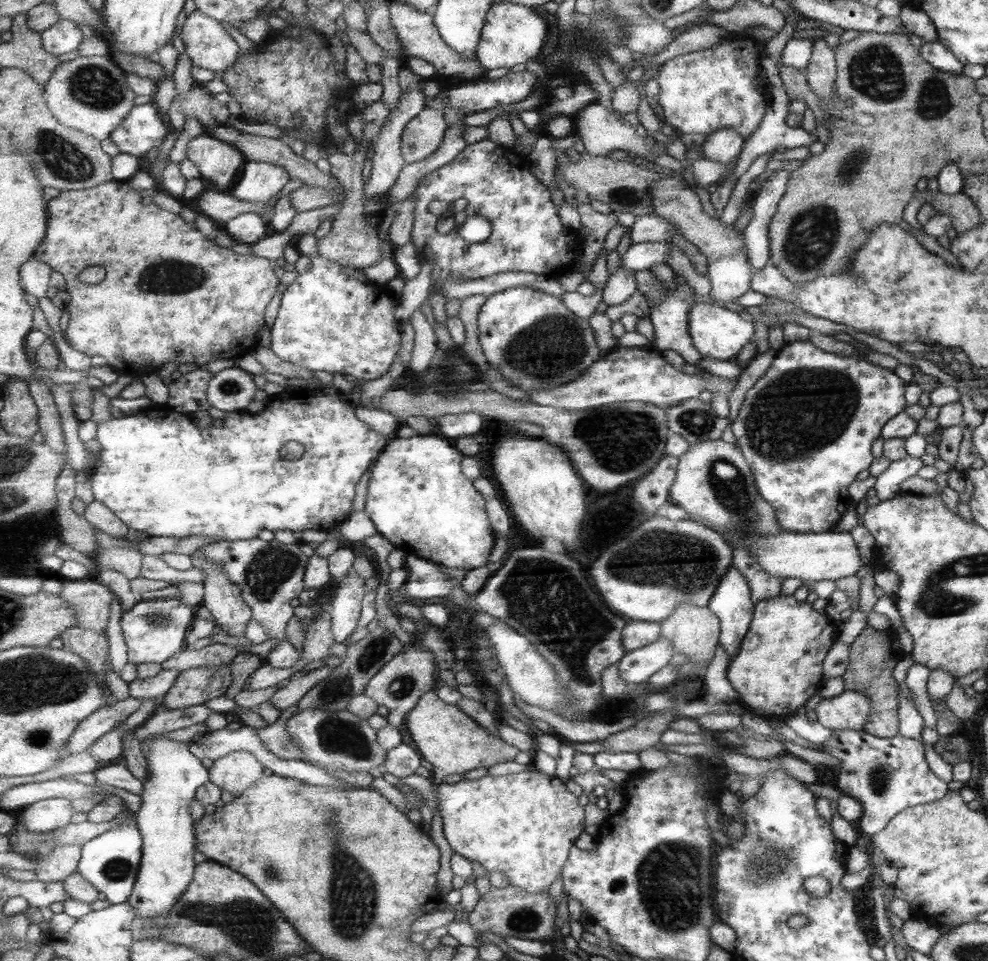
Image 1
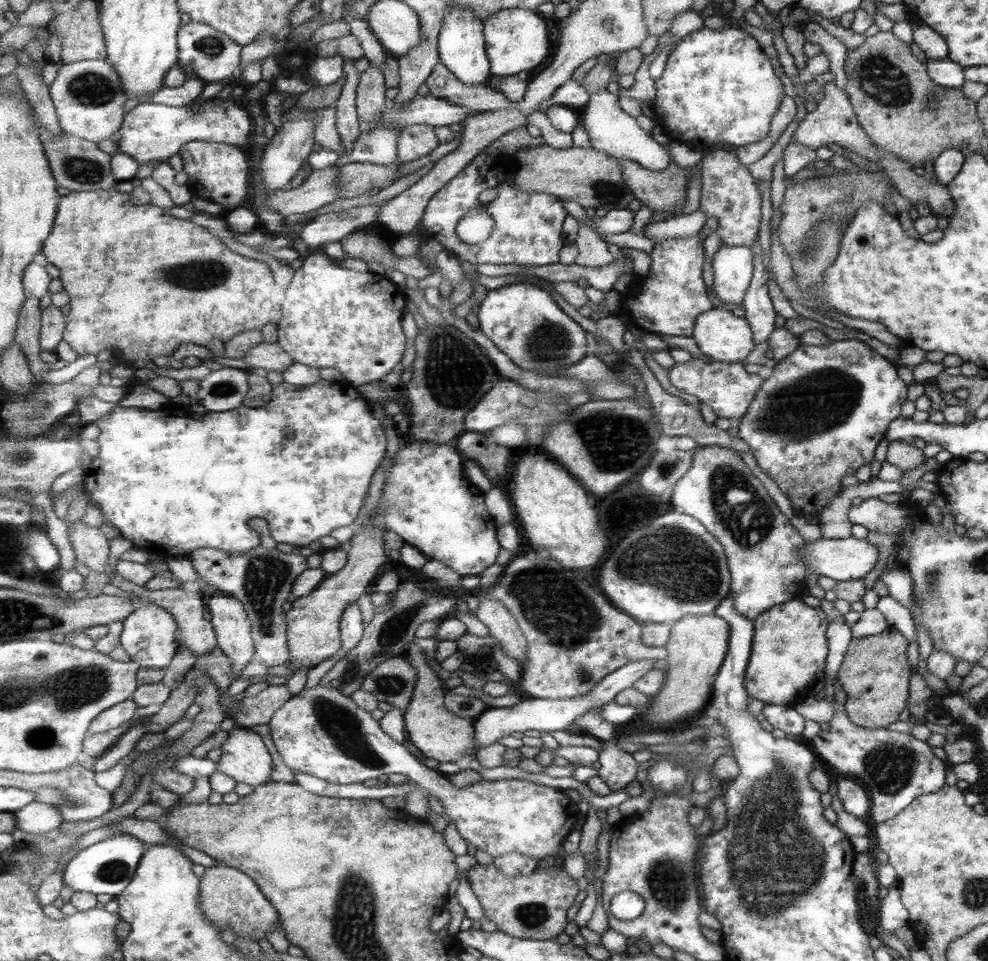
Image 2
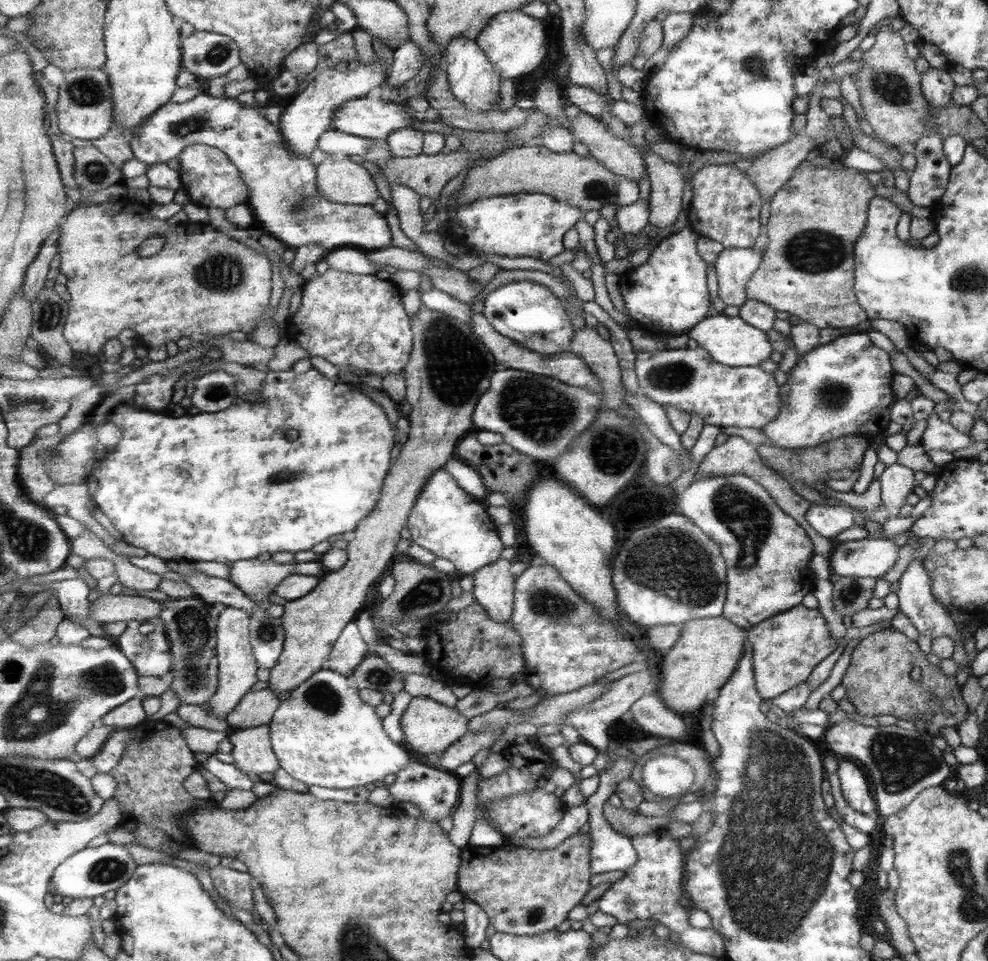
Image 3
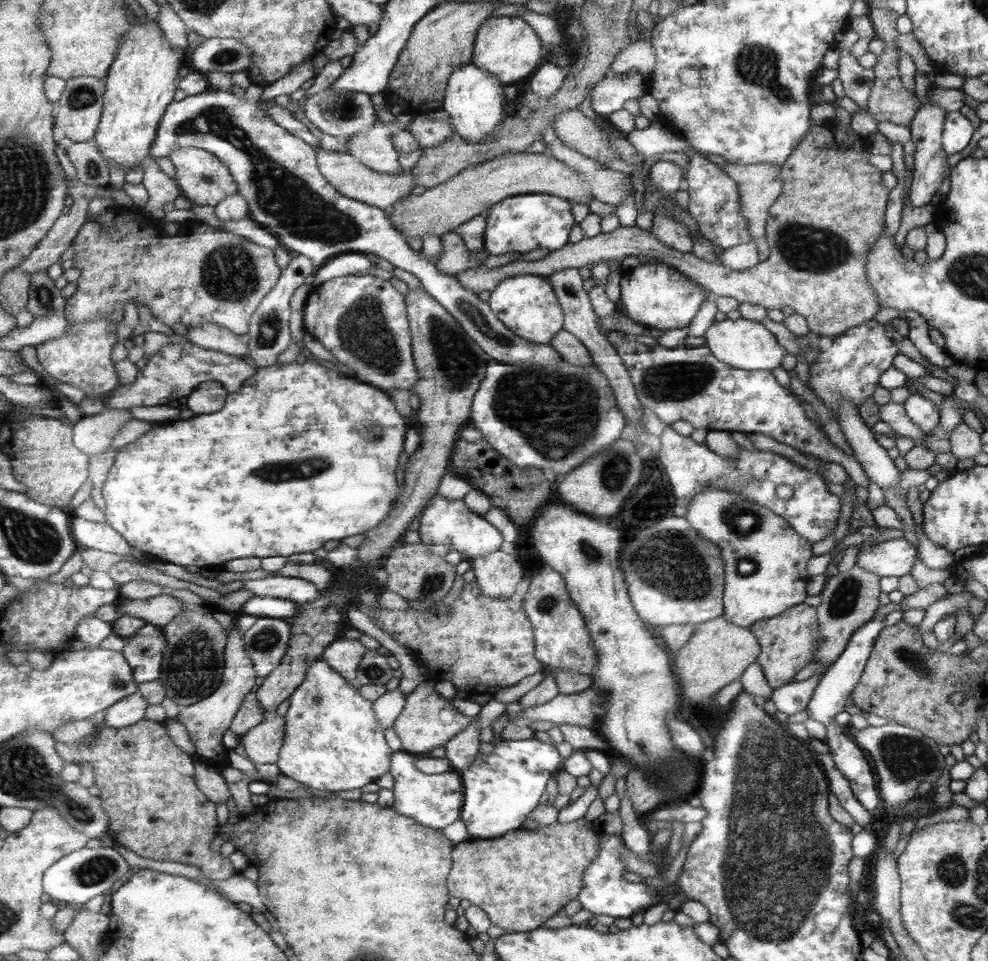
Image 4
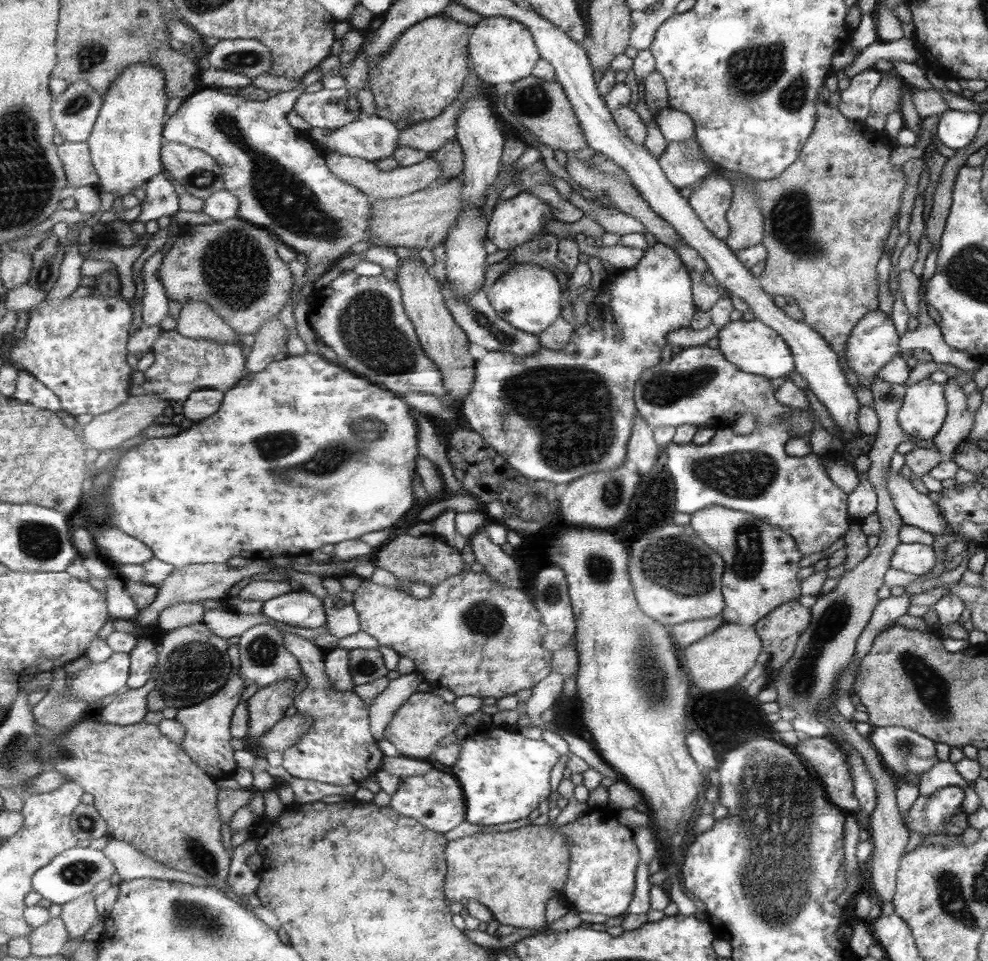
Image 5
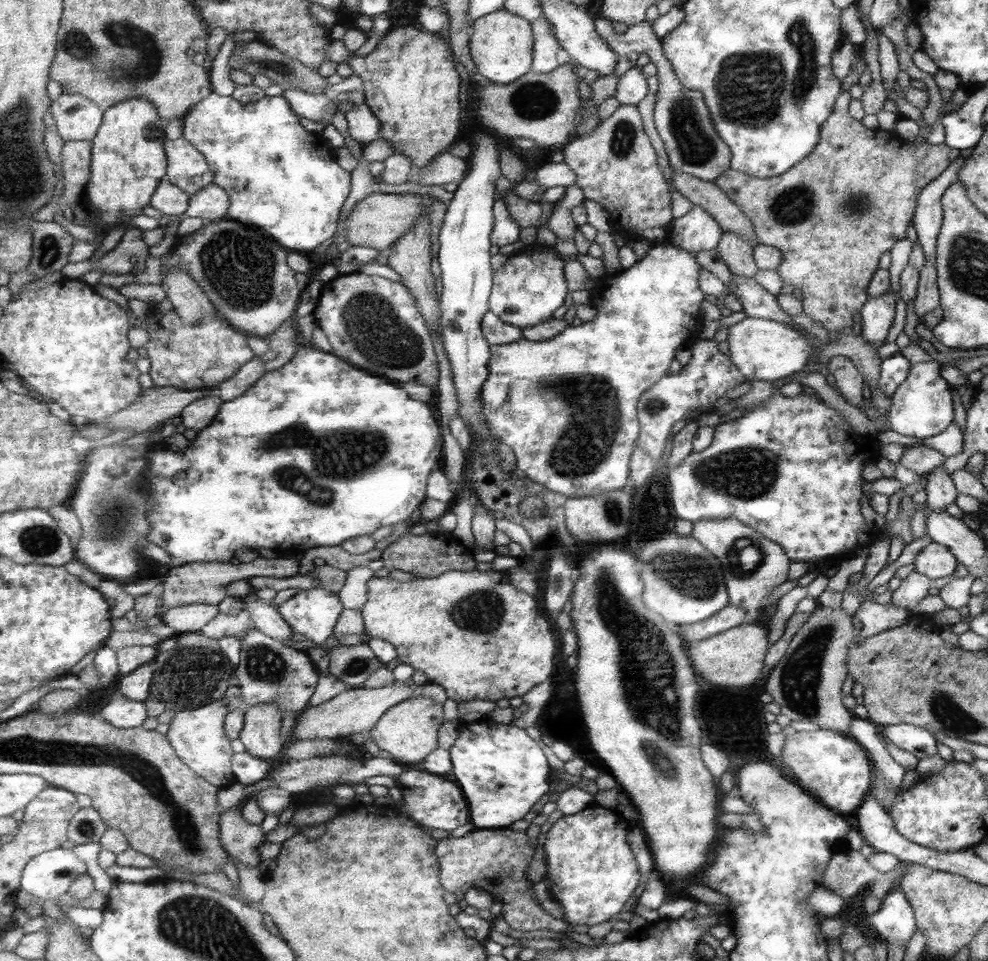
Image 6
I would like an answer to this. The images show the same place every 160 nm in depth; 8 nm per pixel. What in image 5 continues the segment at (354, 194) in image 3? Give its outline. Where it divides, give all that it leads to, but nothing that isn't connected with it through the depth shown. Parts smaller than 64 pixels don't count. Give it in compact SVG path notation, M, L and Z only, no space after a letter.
M327 151L325 164L341 180L347 184L355 185L361 192L364 192L371 199L393 200L409 196L416 192L425 190L429 186L435 186L437 178L442 176L441 163L435 159L426 159L413 166L397 167L391 171L379 170L377 164L364 160L363 158L354 158L337 152Z

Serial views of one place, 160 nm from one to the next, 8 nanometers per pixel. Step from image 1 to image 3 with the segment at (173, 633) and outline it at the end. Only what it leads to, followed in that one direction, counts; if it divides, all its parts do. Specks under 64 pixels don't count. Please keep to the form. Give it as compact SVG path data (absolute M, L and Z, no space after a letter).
M156 616L146 620L154 624L154 631L150 634L141 634L139 628L143 621L130 620L127 625L127 632L116 640L117 646L123 650L127 658L136 666L141 675L164 677L170 675L172 670L173 655L171 654L170 637L167 634L165 618Z

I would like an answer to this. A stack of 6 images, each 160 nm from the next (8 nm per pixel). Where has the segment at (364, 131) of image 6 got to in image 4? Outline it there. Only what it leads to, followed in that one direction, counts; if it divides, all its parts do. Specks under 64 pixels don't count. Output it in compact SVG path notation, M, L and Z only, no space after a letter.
M400 112L397 113L397 123L387 125L378 121L371 130L344 140L348 153L369 169L387 174L403 174L405 168L399 162L400 153L392 141L392 134L396 130L405 130L414 117L409 113Z

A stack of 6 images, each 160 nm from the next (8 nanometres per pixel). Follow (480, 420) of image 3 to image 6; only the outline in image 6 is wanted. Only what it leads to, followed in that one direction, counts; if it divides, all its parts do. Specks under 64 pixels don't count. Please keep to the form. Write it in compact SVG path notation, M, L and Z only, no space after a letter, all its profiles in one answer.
M666 241L652 244L648 253L635 266L622 272L606 274L597 280L590 291L591 306L597 310L597 315L591 321L583 322L575 328L566 328L559 336L551 340L532 341L525 338L513 344L491 345L490 375L482 386L482 413L493 432L494 438L508 444L516 454L518 467L527 473L529 478L538 482L546 491L553 491L563 499L579 496L603 496L607 492L617 492L625 486L631 486L630 462L635 452L636 442L640 437L641 423L638 415L638 402L642 394L651 388L665 375L669 362L673 360L675 348L680 347L687 339L693 338L699 328L699 302L704 300L705 294L697 288L698 272L701 265L694 256L687 251L678 249Z

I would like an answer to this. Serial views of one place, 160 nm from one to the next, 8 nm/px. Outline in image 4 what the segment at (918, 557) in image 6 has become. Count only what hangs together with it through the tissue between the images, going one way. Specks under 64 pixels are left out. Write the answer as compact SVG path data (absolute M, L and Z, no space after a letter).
M903 538L887 540L875 546L863 546L855 556L855 565L879 578L909 574L918 552Z

